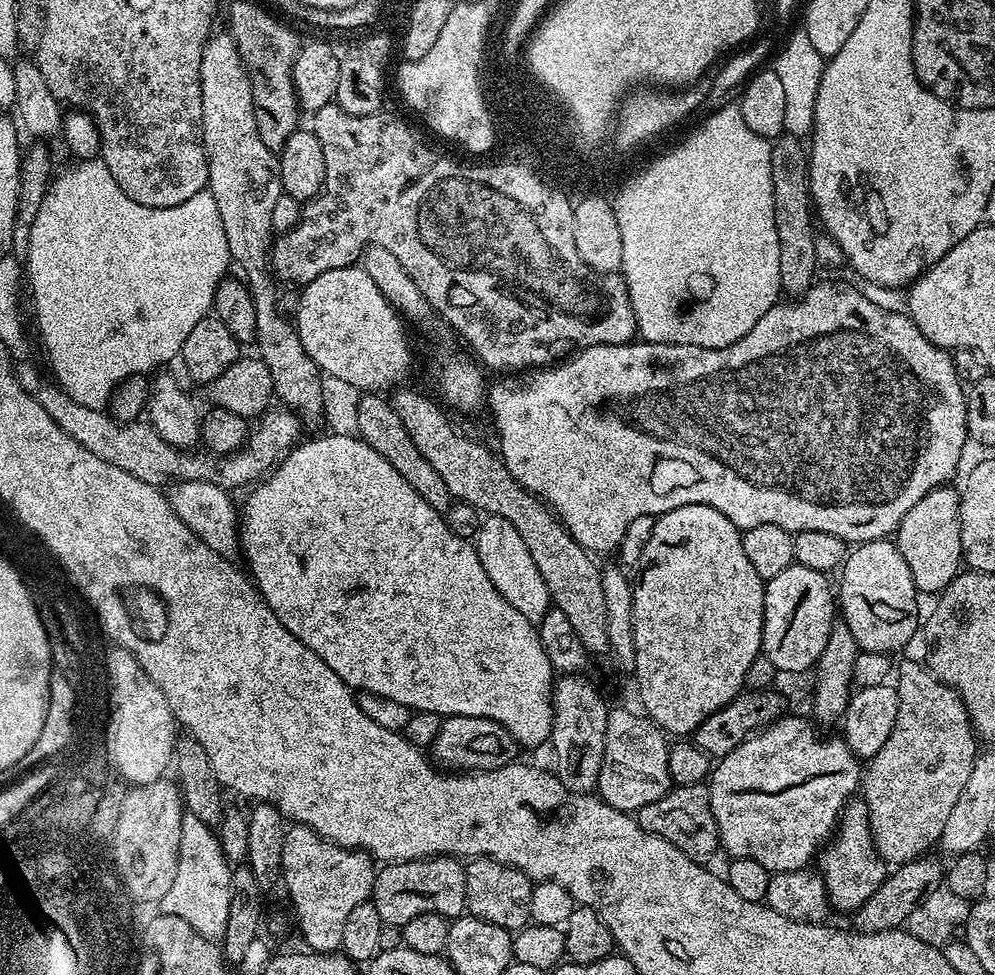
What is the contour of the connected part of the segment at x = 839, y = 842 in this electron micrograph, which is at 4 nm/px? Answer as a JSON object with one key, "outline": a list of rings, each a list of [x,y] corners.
{"outline":[[[853,798],[841,812],[834,835],[818,853],[818,875],[828,891],[828,902],[833,909],[841,908],[851,914],[882,886],[890,868],[878,854],[868,821],[868,807],[863,799]]]}

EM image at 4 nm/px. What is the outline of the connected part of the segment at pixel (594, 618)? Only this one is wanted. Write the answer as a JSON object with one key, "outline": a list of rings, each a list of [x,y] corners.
{"outline":[[[397,387],[391,393],[390,403],[398,418],[402,418],[410,442],[418,446],[418,454],[422,454],[442,477],[442,482],[446,482],[453,501],[468,504],[480,514],[506,518],[506,522],[518,530],[522,542],[526,542],[526,550],[530,550],[530,558],[534,558],[534,566],[538,566],[538,574],[542,574],[542,582],[546,582],[551,603],[566,614],[566,622],[574,626],[574,634],[578,634],[585,653],[607,657],[606,598],[602,595],[601,565],[592,561],[595,559],[588,549],[568,533],[556,513],[539,496],[531,495],[513,478],[493,449],[491,452],[486,445],[460,436],[459,430],[448,421],[449,413],[435,399],[432,401],[408,387]]]}

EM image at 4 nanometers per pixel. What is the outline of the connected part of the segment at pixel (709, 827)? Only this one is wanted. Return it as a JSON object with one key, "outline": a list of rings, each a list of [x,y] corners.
{"outline":[[[701,782],[690,786],[676,786],[662,798],[642,806],[635,813],[634,819],[641,828],[645,828],[652,836],[670,842],[682,854],[697,862],[708,862],[721,847],[718,826],[714,822],[714,810],[710,806],[708,784]]]}

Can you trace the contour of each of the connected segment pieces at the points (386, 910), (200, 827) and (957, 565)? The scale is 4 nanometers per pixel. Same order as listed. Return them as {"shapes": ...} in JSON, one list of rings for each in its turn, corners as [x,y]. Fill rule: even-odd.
{"shapes":[[[[430,856],[422,860],[388,862],[377,871],[370,902],[385,925],[402,926],[418,914],[438,914],[455,918],[466,912],[465,865],[450,856]]],[[[185,811],[179,834],[179,862],[170,890],[158,902],[163,915],[182,917],[207,940],[221,941],[230,914],[231,865],[223,854],[217,833],[196,814]]],[[[952,486],[930,490],[922,502],[914,502],[913,508],[902,518],[894,533],[896,548],[910,566],[910,578],[914,578],[917,593],[939,594],[962,571],[962,538],[960,537],[960,494]]]]}

